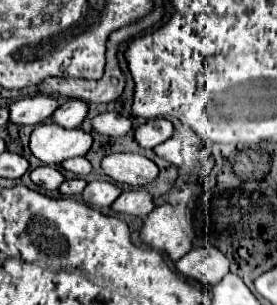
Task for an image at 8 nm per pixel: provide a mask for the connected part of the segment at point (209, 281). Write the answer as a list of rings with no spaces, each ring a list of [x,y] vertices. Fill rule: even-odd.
[[[216,247],[192,248],[178,263],[176,269],[184,277],[196,279],[202,285],[214,287],[228,273],[228,259]]]

